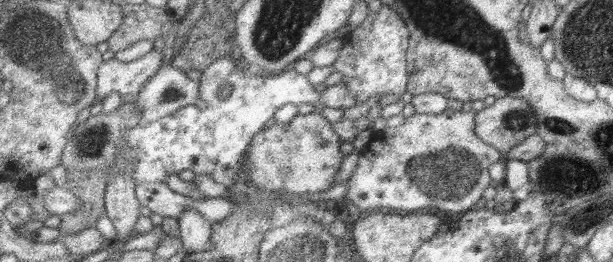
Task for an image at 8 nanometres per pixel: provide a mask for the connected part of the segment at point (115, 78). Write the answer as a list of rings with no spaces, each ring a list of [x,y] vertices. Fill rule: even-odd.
[[[151,50],[148,54],[130,62],[119,62],[115,58],[103,62],[98,71],[98,100],[102,101],[116,91],[122,102],[138,101],[138,95],[151,77],[163,65],[163,52]]]

